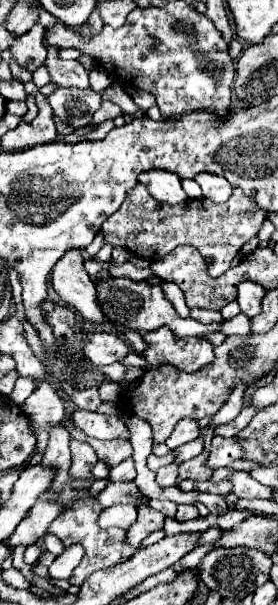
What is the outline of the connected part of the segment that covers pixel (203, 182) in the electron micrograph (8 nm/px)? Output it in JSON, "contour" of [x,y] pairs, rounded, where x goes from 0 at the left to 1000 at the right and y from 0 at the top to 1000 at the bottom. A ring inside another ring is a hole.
{"contour":[[[719,286],[698,293],[698,299],[719,306],[727,322],[763,329],[770,336],[806,336],[835,322],[835,306],[806,293],[777,293],[763,286]]]}

